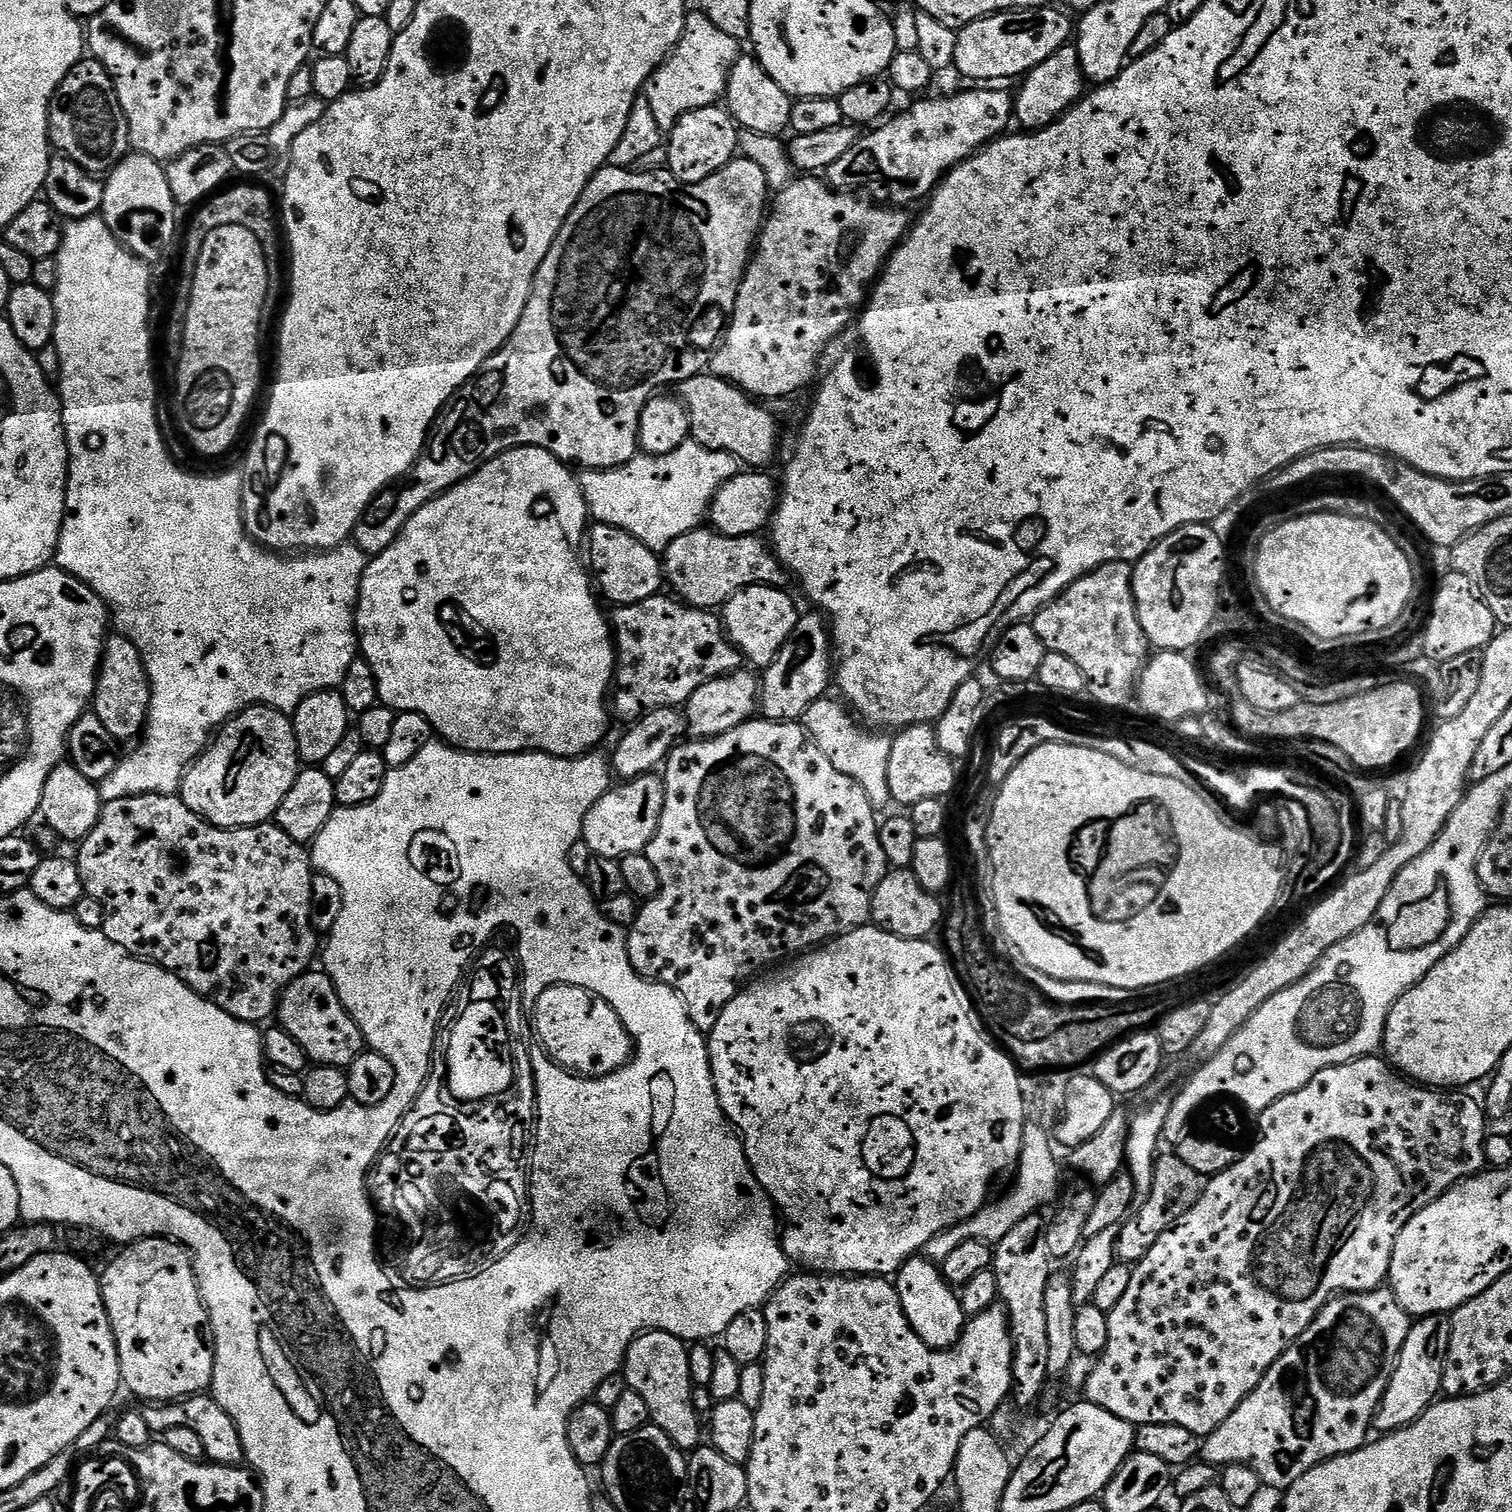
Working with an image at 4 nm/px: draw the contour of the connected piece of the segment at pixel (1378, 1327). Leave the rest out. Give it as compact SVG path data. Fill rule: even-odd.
M1381 1286L1369 1292L1345 1292L1333 1296L1331 1300L1324 1303L1322 1310L1318 1310L1314 1322L1310 1322L1310 1326L1306 1326L1304 1333L1283 1352L1278 1358L1278 1362L1274 1362L1274 1366L1270 1366L1270 1370L1266 1370L1262 1382L1258 1382L1256 1389L1240 1403L1238 1410L1234 1410L1234 1414L1230 1414L1230 1418L1226 1418L1226 1422L1222 1422L1222 1426L1218 1426L1218 1430L1214 1430L1209 1436L1203 1437L1203 1463L1217 1466L1248 1464L1258 1474L1261 1485L1268 1487L1269 1484L1272 1488L1286 1490L1290 1486L1294 1486L1294 1482L1298 1482L1298 1478L1302 1478L1302 1474L1306 1474L1311 1468L1321 1464L1323 1460L1329 1460L1335 1456L1341 1456L1364 1447L1369 1439L1368 1431L1370 1433L1373 1431L1376 1411L1380 1409L1380 1403L1386 1394L1386 1386L1394 1374L1396 1363L1400 1360L1400 1351L1412 1326L1413 1321L1408 1312L1402 1310L1402 1306L1396 1295L1392 1293L1391 1287Z

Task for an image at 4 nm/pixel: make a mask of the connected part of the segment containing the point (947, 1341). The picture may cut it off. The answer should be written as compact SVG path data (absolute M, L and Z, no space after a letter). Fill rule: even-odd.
M913 1258L900 1267L894 1277L896 1293L902 1302L902 1310L906 1314L908 1324L926 1342L926 1346L934 1349L953 1348L958 1338L964 1333L966 1317L960 1305L959 1295L954 1291L953 1285L944 1278L939 1267L931 1264L933 1261Z

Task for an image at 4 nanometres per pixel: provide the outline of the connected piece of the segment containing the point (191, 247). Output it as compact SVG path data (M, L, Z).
M240 182L244 184L236 184L225 187L223 190L211 195L207 200L203 201L195 209L196 212L192 216L192 221L188 224L188 233L184 236L184 253L180 256L180 272L181 276L177 278L174 284L175 295L178 296L182 292L191 294L192 292L192 275L196 269L198 262L198 254L202 254L202 242L206 242L206 234L210 234L210 230L214 230L218 226L246 226L250 230L250 234L254 234L254 238L258 238L258 242L262 242L262 250L266 254L266 266L268 267L268 298L269 301L283 301L286 296L286 268L280 265L280 248L282 252L282 240L276 237L276 228L278 232L278 208L272 205L272 196L264 188L259 188L256 182Z

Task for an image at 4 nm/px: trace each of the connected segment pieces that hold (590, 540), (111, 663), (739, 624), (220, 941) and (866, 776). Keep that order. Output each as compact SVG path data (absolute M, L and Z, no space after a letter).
M591 525L586 536L586 564L599 595L605 601L608 599L612 606L642 602L651 596L661 595L666 584L661 557L626 530L614 526Z
M111 635L105 641L105 654L101 657L100 674L96 678L96 694L91 703L98 722L106 726L106 730L116 741L135 741L145 731L148 723L151 697L152 687L148 681L148 671L142 662L138 646L134 646L129 636Z
M755 584L749 588L743 588L740 592L734 593L729 598L728 603L722 608L722 623L725 632L728 634L729 640L733 646L739 650L741 657L745 661L748 660L757 669L763 670L769 668L774 662L774 658L782 650L782 646L786 642L786 638L790 638L790 634L794 630L794 626L800 621L801 609L796 609L796 604L787 596L784 588L772 588L769 584Z
M173 794L173 795L170 795L170 796L168 796L168 795L136 795L136 796L127 796L127 797L126 797L126 798L122 798L122 799L112 799L112 800L108 800L108 801L105 801L105 802L104 802L104 803L103 803L103 806L102 806L102 807L101 807L101 810L100 810L100 814L99 814L99 820L98 820L98 822L97 822L97 823L96 823L96 824L95 824L95 826L94 826L94 830L92 830L92 831L91 831L91 832L90 832L90 834L88 834L88 835L87 835L87 838L86 838L86 839L84 839L84 840L82 840L82 841L81 841L81 842L80 842L80 843L79 843L79 846L78 846L78 848L80 848L80 850L79 850L79 852L78 852L78 854L77 854L77 853L76 853L76 861L77 861L77 864L78 864L78 866L79 866L79 873L80 873L80 874L82 874L82 882L83 882L83 883L84 883L84 891L85 891L85 893L87 893L87 895L90 895L90 896L93 896L93 897L94 897L94 898L98 898L98 902L102 902L102 906L103 906L103 907L104 907L104 926L103 926L103 929L102 929L102 931L103 931L103 932L105 932L105 933L106 933L106 935L108 935L108 936L109 936L109 937L110 937L110 939L111 939L111 940L113 940L113 941L114 941L114 943L116 943L116 944L117 944L117 945L118 945L118 946L122 946L122 947L123 947L123 948L124 948L124 949L125 949L125 950L126 950L126 951L127 951L127 952L128 952L128 953L129 953L129 954L131 954L131 955L133 955L133 956L139 956L139 957L140 957L140 959L141 959L141 960L147 960L147 961L149 961L149 962L151 962L151 963L153 963L153 964L158 964L158 965L160 965L160 967L161 967L161 968L165 968L165 969L166 969L166 971L167 971L167 972L173 972L173 973L174 973L174 975L176 975L176 976L177 976L177 977L178 977L178 978L179 978L179 980L183 980L183 981L184 981L184 983L186 983L186 984L189 984L189 986L191 986L191 987L192 987L192 989L193 989L193 990L195 990L195 992L197 992L197 994L198 994L198 995L199 995L199 996L202 996L202 997L204 997L204 999L206 999L206 1000L210 1000L210 1001L212 1001L212 1003L213 1003L213 1004L216 1004L216 1005L218 1005L218 1006L219 1006L219 1008L221 1008L221 1009L222 1009L222 1010L226 1010L226 1014L230 1014L230 1015L231 1015L231 1016L233 1016L233 1017L234 1017L234 1018L238 1018L238 1019L239 1019L239 1020L241 1020L241 1021L242 1021L242 1022L246 1022L246 1023L247 1023L247 1024L255 1024L255 1025L257 1025L257 1026L260 1026L260 1025L263 1025L263 1024L264 1024L264 1023L265 1023L265 1022L268 1022L268 1021L264 1021L264 1022L263 1022L263 1020L268 1020L268 1019L270 1019L270 1018L271 1018L271 1016L272 1016L272 1019L273 1019L273 1017L275 1017L275 1016L276 1016L276 1015L277 1015L277 1012L278 1012L278 1005L279 1005L279 1003L280 1003L280 993L281 993L281 992L284 992L284 991L285 991L285 990L286 990L286 989L287 989L287 988L288 988L288 987L289 987L289 986L290 986L290 982L294 982L294 981L295 981L295 980L297 980L297 978L298 978L298 977L299 977L299 976L301 976L301 974L303 974L303 973L304 973L304 972L306 972L306 971L309 971L309 969L311 969L311 968L312 968L312 967L313 967L313 964L312 964L312 959L314 959L314 958L315 958L315 956L316 956L316 959L317 959L317 956L318 956L318 944L317 944L317 948L316 948L316 939L318 939L318 933L317 933L317 930L316 930L316 928L315 928L315 926L314 926L314 925L312 925L312 878L313 878L313 875L314 875L314 869L313 869L313 867L312 867L312 857L311 857L311 855L310 855L310 852L309 852L309 849L308 849L308 848L307 848L307 847L305 847L305 845L303 845L303 844L300 844L300 843L298 843L298 842L297 842L297 840L295 840L295 839L294 839L294 838L290 838L290 834L286 834L286 830L282 830L282 829L281 829L281 828L280 828L280 827L278 827L278 825L276 825L276 824L275 824L275 822L265 822L265 823L263 823L263 824L251 824L251 825L250 825L250 826L249 826L249 828L230 828L230 829L226 829L226 828L217 828L217 827L216 827L216 825L214 825L214 824L210 824L210 823L208 823L208 821L207 821L207 820L205 820L205 819L203 819L203 818L202 818L202 817L200 817L200 816L199 816L199 815L198 815L198 813L197 813L197 812L194 812L194 811L192 811L192 810L190 810L190 808L189 808L189 807L188 807L188 806L186 806L186 804L185 804L185 802L184 802L184 800L181 800L181 799L180 799L180 797L179 797L179 795L176 795L176 794Z
M825 698L810 702L810 706L802 717L804 729L808 731L808 735L816 743L818 750L822 750L822 754L826 754L826 758L834 762L836 769L854 778L854 782L858 782L862 790L866 790L866 798L870 798L873 808L883 810L892 800L890 750L893 737L883 731L865 726L839 699L837 700Z

